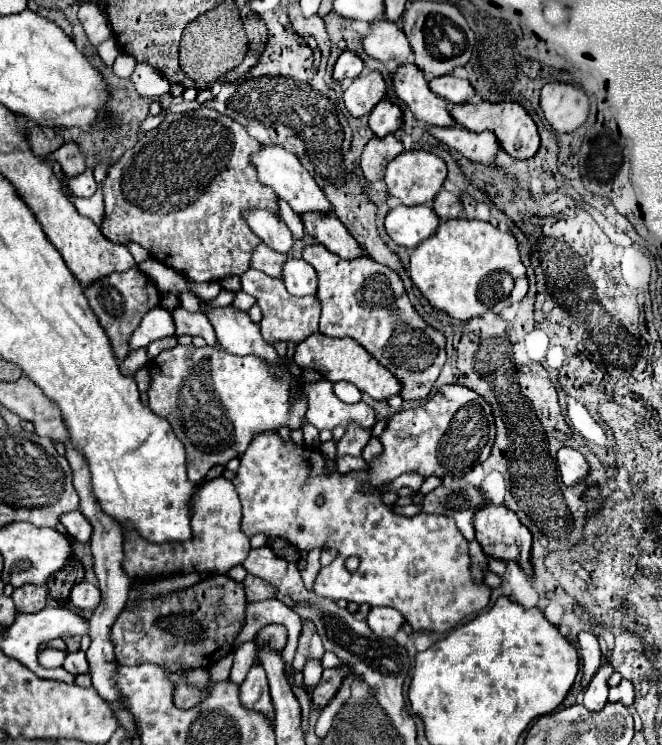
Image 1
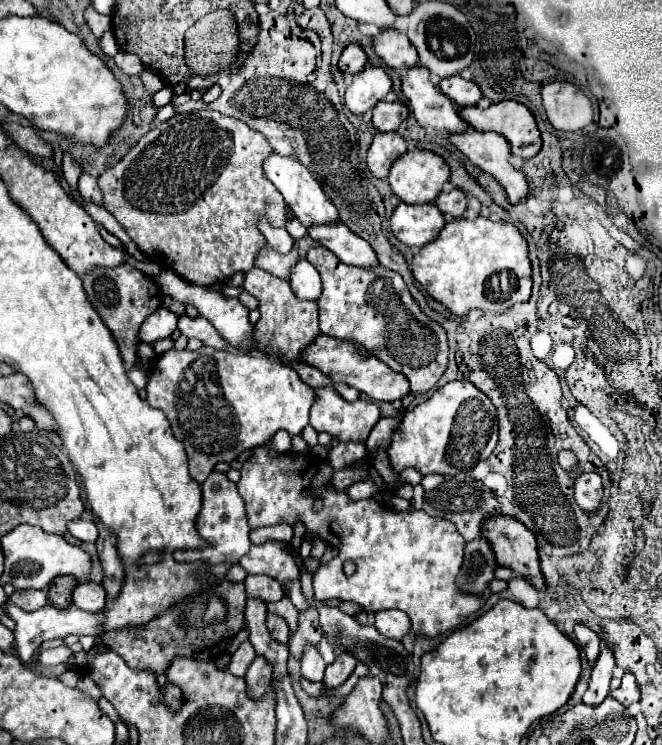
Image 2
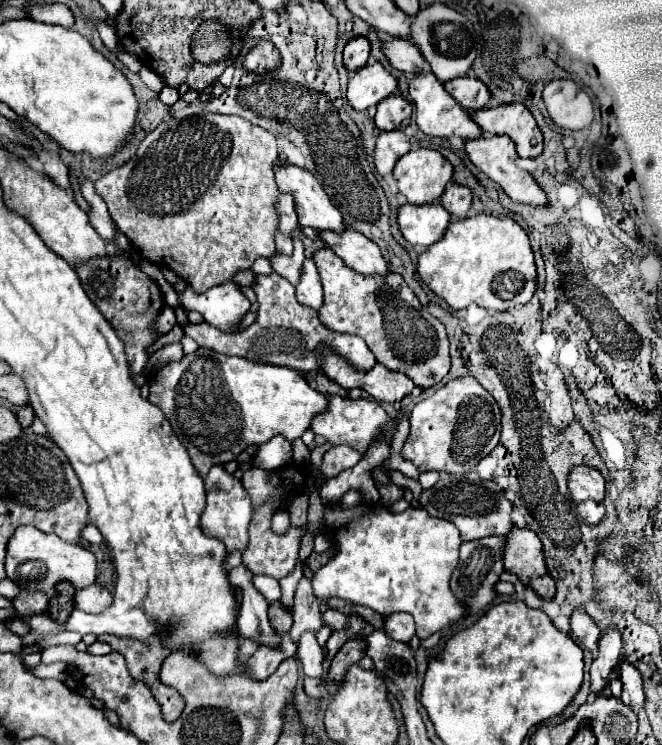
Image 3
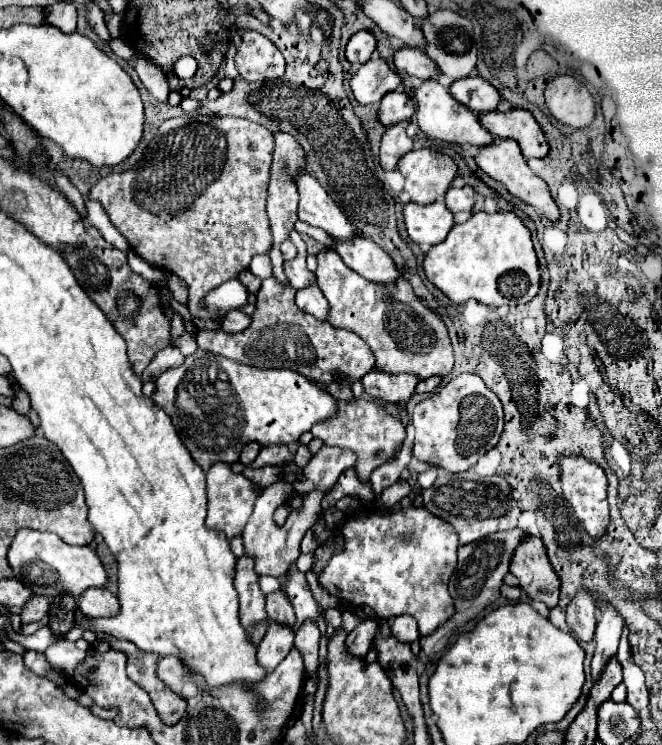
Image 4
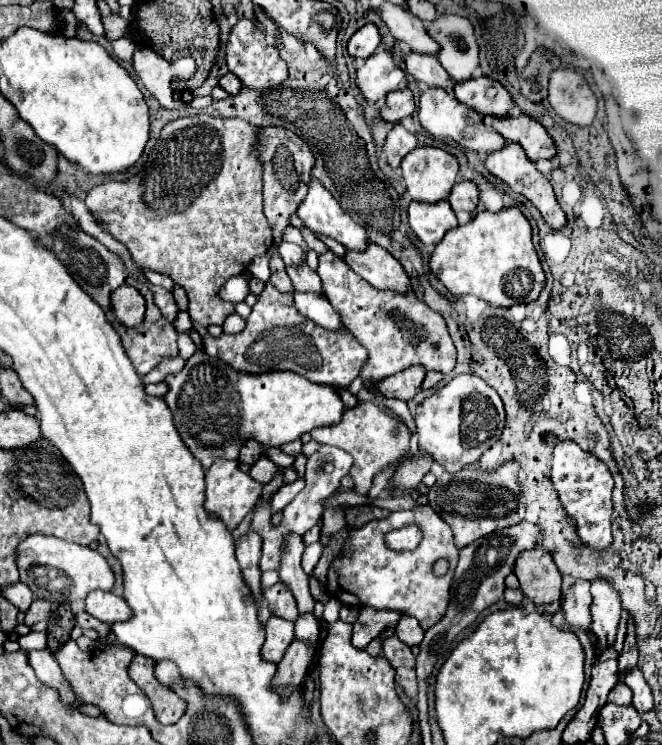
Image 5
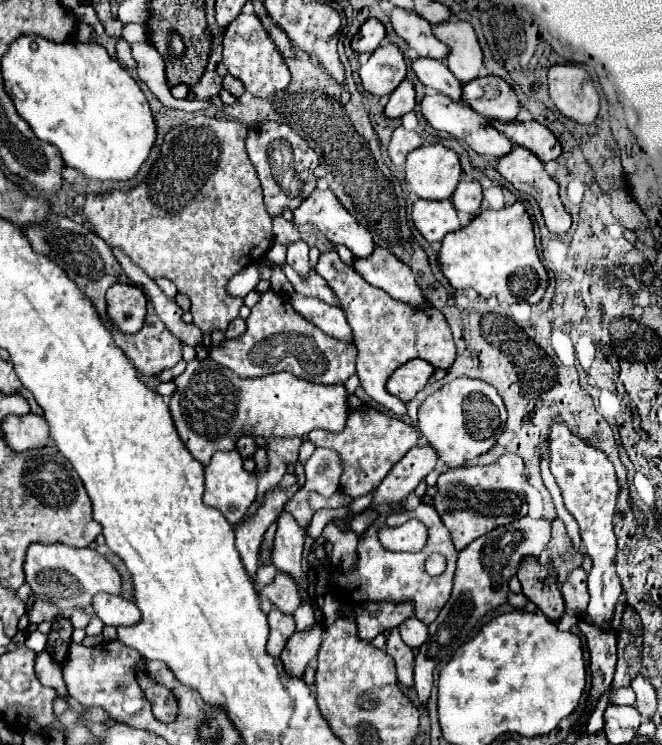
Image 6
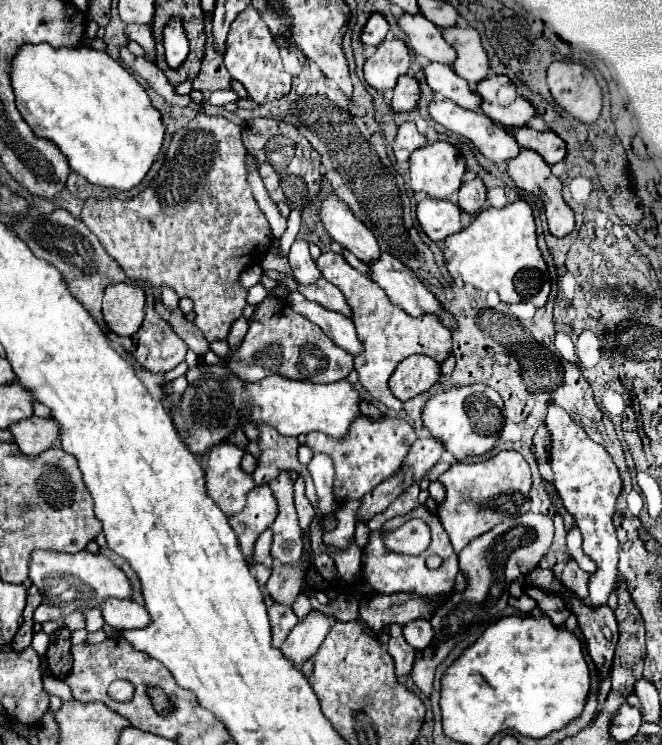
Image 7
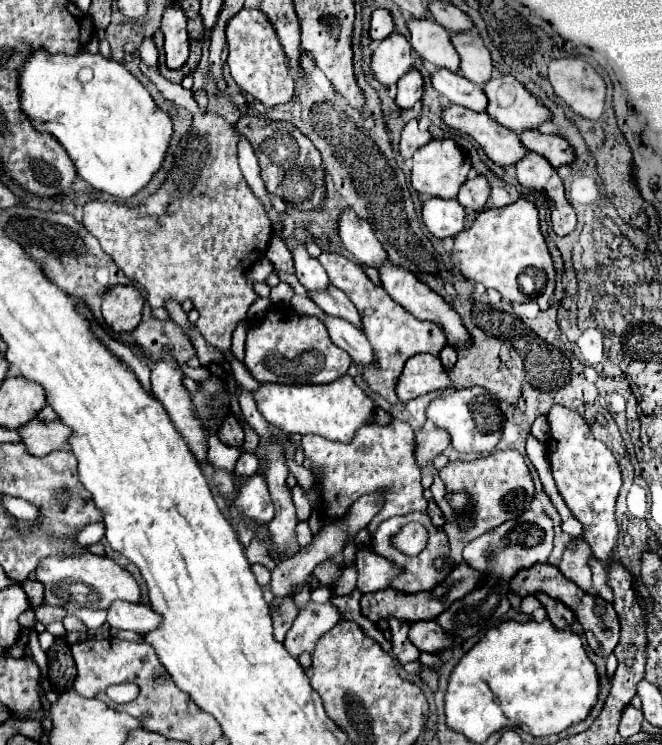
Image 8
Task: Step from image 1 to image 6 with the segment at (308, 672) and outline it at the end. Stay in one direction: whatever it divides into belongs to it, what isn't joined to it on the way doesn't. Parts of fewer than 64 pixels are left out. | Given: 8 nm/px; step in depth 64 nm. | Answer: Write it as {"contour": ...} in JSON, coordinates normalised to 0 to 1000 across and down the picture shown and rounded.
{"contour":[[[456,811],[456,813],[444,821],[444,835],[447,835],[447,846],[450,846],[450,848],[462,848],[465,843],[471,843],[471,840],[477,838],[477,827],[474,827],[471,811]]]}

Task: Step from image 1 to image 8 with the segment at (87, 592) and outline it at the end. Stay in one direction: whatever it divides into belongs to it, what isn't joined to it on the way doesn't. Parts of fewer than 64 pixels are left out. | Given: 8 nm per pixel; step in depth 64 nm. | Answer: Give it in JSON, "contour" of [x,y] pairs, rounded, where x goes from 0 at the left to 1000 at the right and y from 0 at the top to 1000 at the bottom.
{"contour":[[[175,805],[163,813],[160,835],[178,846],[227,848],[230,843],[236,843],[236,838],[242,838],[242,827],[230,824],[227,813]]]}

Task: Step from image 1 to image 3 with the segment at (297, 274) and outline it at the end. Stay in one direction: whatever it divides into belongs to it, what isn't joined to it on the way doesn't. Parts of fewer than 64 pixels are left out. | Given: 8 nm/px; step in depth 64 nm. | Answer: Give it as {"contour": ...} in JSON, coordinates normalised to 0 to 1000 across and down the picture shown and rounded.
{"contour":[[[462,346],[456,354],[453,379],[447,381],[447,400],[453,408],[468,411],[474,416],[483,416],[486,411],[486,379],[477,365],[477,354],[468,346]]]}

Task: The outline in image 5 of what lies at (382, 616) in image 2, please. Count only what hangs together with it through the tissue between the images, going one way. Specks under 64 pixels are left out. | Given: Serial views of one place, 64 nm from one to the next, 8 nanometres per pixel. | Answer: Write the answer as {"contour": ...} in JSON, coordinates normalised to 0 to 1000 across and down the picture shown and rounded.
{"contour":[[[607,827],[607,830],[601,832],[595,848],[598,848],[598,854],[601,854],[610,864],[616,864],[616,867],[634,864],[634,859],[637,859],[637,854],[640,854],[640,846],[634,843],[631,832],[622,830],[622,827]]]}

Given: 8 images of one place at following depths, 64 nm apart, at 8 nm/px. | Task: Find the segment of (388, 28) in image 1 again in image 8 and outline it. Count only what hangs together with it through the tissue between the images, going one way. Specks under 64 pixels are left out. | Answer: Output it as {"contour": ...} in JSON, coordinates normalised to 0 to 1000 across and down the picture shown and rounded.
{"contour":[[[665,91],[653,99],[653,115],[683,140],[710,145],[716,150],[728,150],[731,140],[737,140],[737,134],[731,134],[731,123],[725,115],[701,107],[701,102],[680,97],[674,91]]]}

